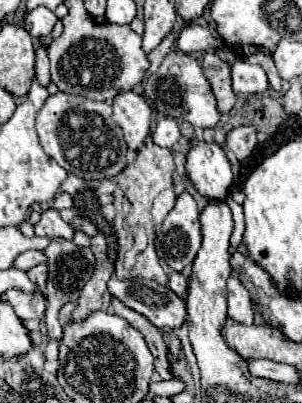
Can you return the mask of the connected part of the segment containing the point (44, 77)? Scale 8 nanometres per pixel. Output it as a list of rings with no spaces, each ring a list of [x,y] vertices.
[[[34,39],[36,47],[36,79],[42,87],[50,83],[50,71],[48,71],[48,49],[44,47],[42,39]]]

